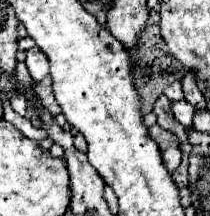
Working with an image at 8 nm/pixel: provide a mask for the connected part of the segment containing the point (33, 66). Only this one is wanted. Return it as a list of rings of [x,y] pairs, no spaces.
[[[32,47],[26,51],[26,65],[28,65],[28,71],[36,83],[50,73],[48,57],[38,47]]]

